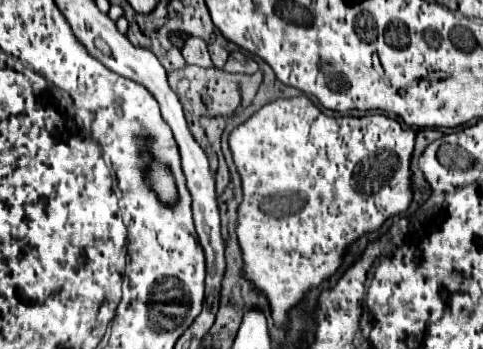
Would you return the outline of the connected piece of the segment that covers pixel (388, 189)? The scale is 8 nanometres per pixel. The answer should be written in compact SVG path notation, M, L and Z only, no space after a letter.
M297 96L297 98L277 98L265 106L261 106L251 118L247 118L243 124L239 124L231 134L229 134L229 146L233 154L235 168L241 176L241 188L243 188L243 200L237 206L237 242L241 248L241 278L247 280L269 304L271 316L277 328L285 328L289 322L291 310L305 298L305 294L311 288L317 288L319 284L327 282L341 266L343 256L349 246L353 246L359 238L363 238L369 232L377 232L387 218L397 216L399 212L407 210L413 202L413 172L411 172L411 158L415 150L415 132L411 128L403 128L397 120L375 114L375 116L325 116L307 96Z

